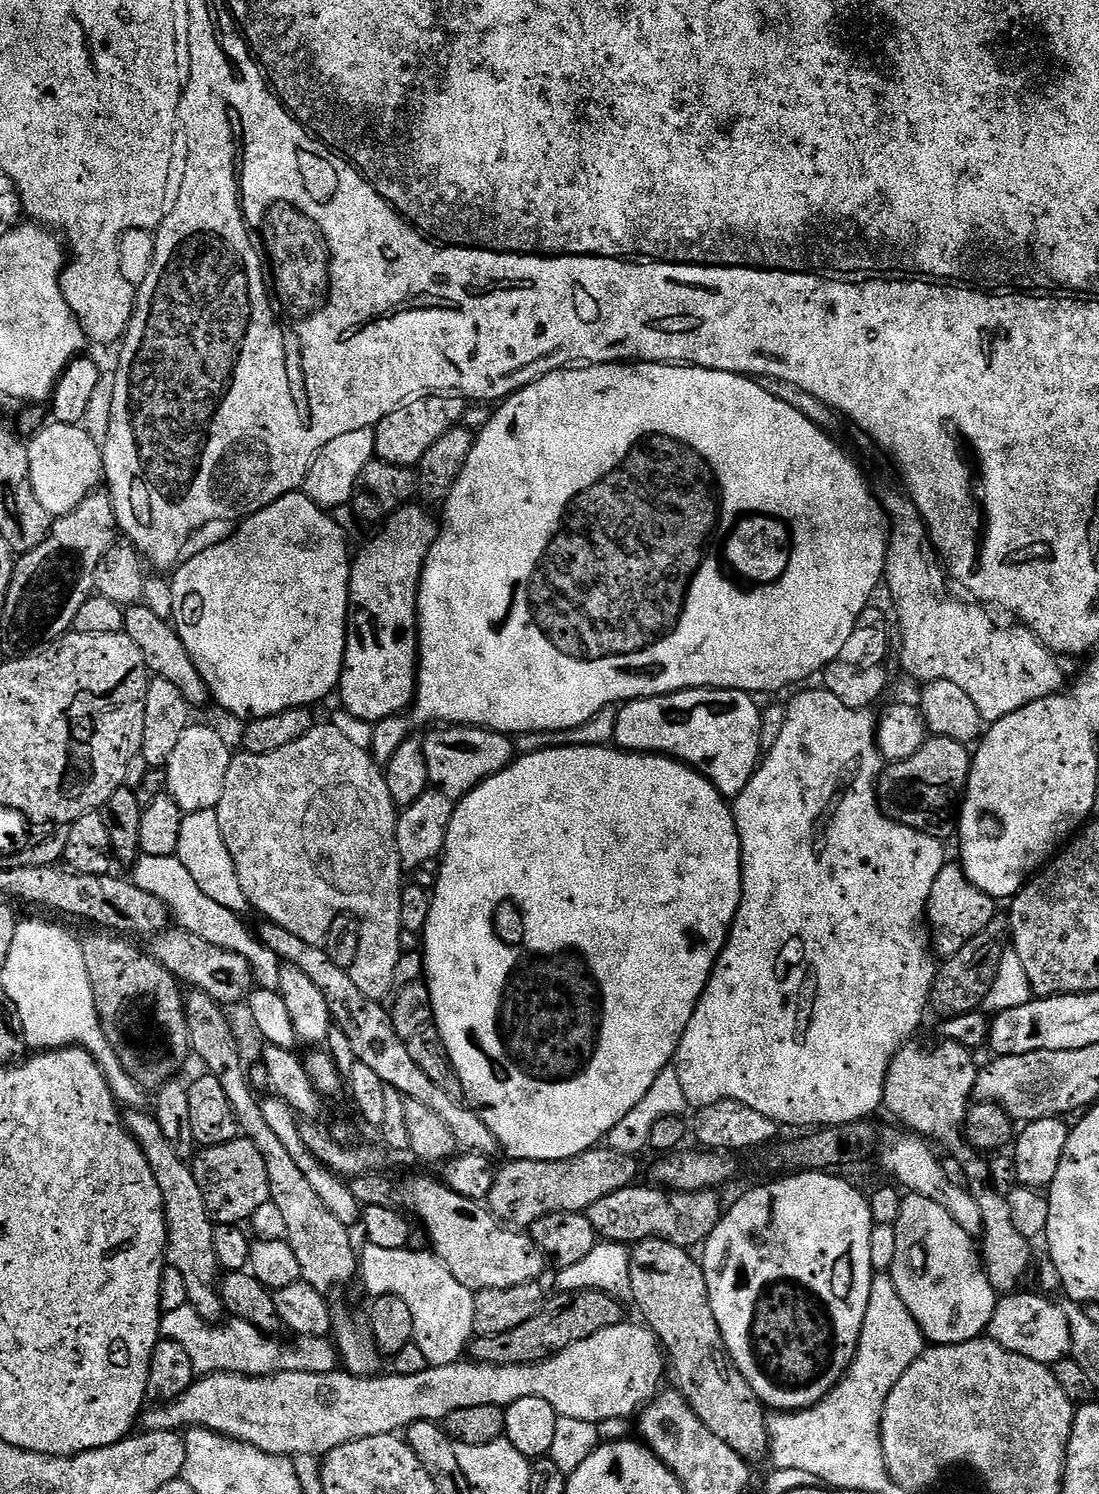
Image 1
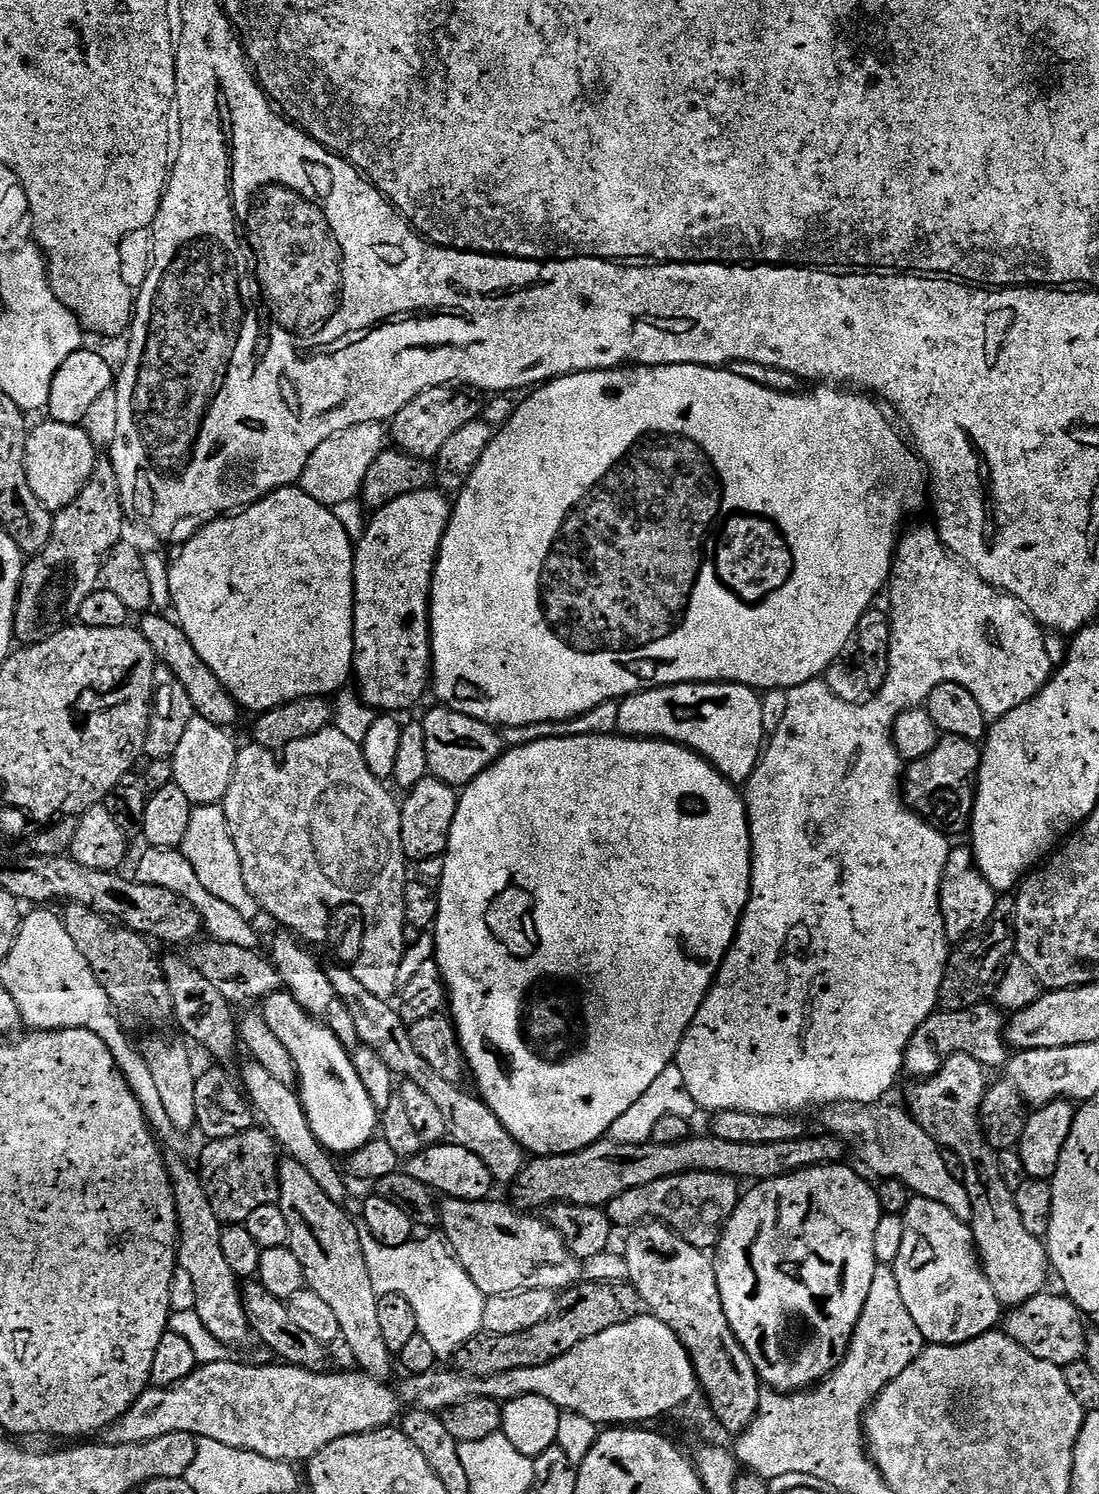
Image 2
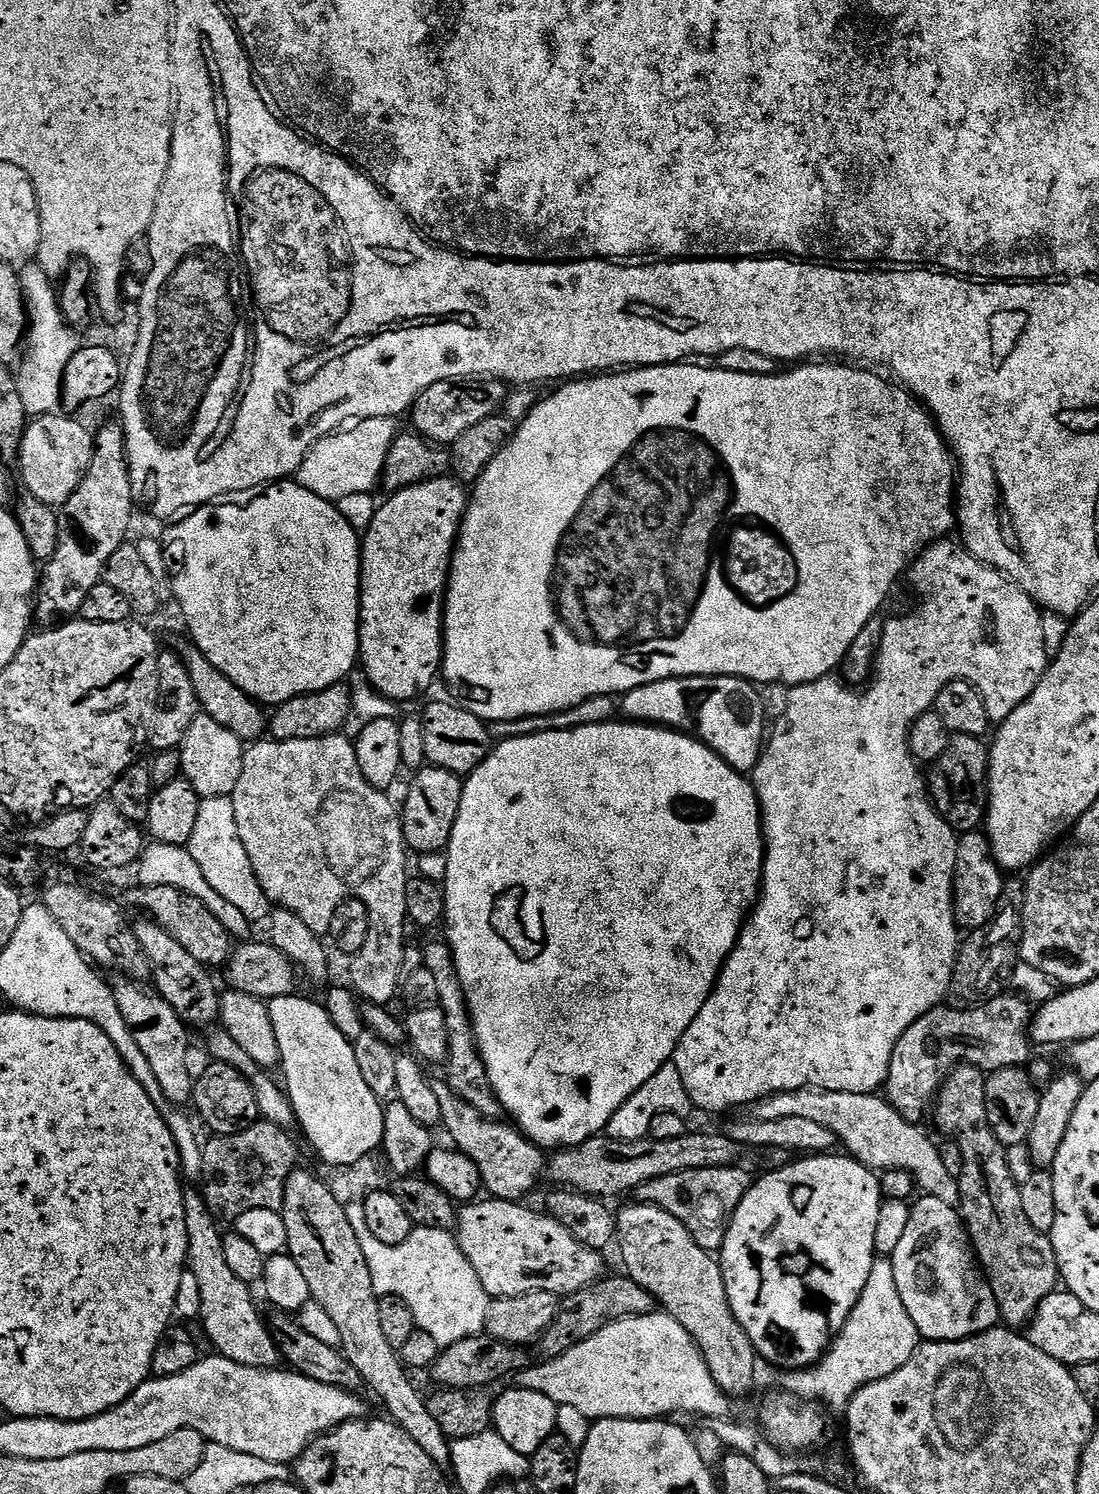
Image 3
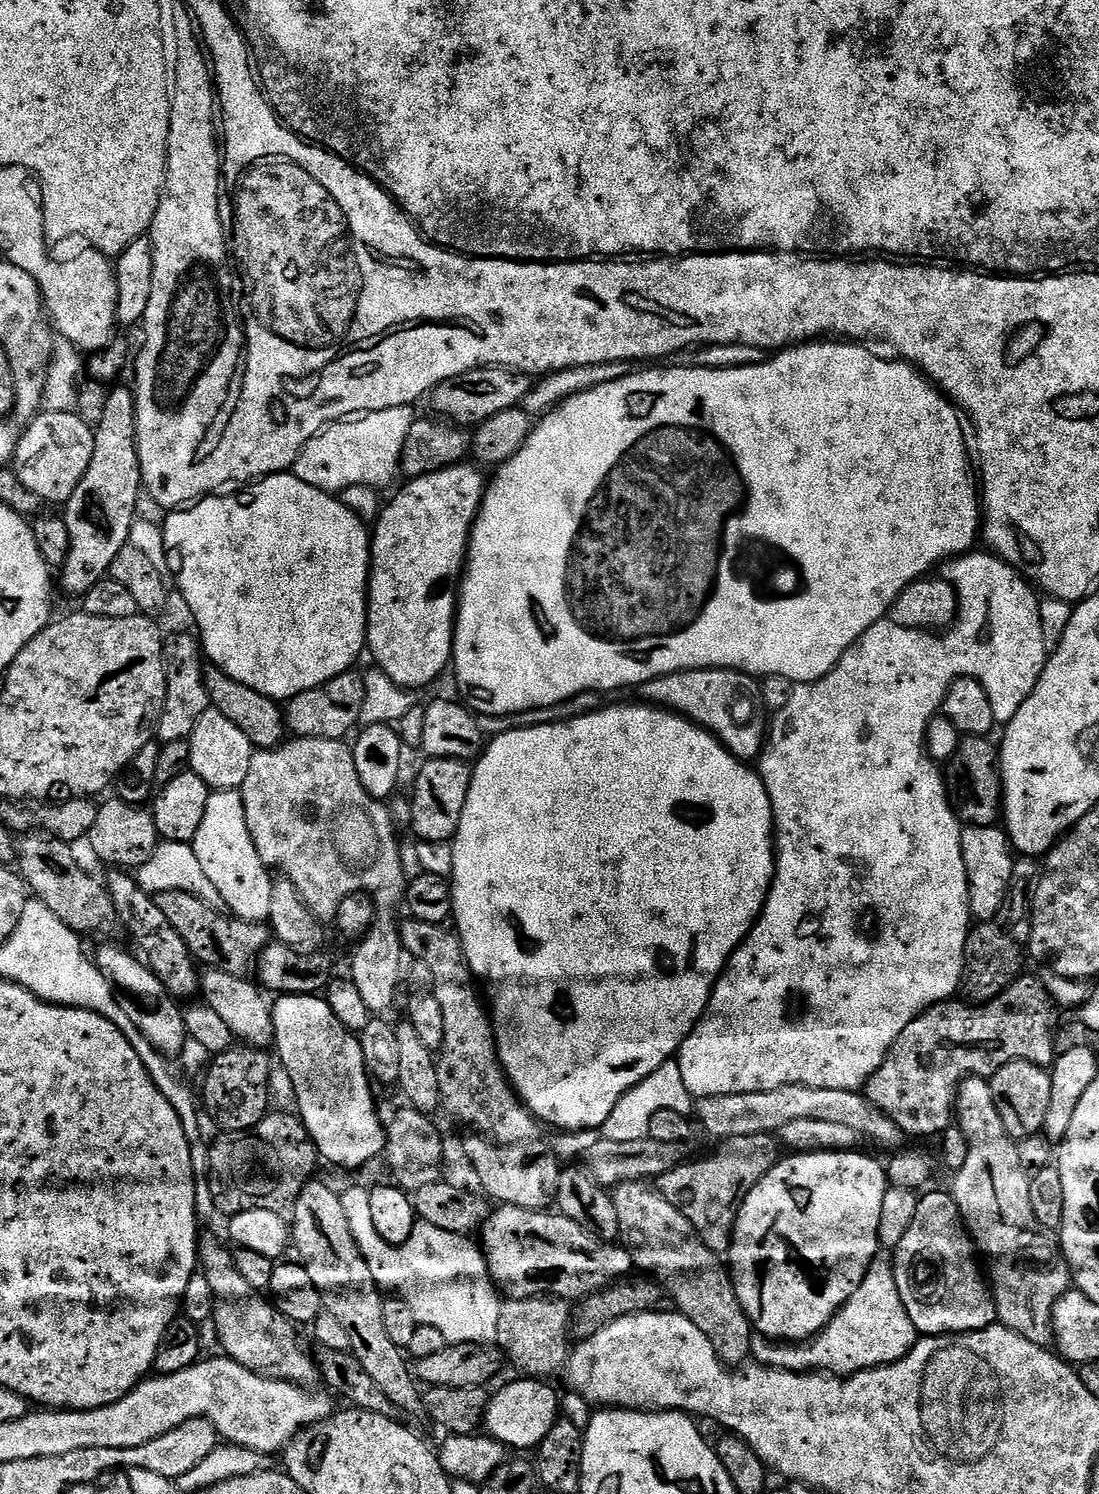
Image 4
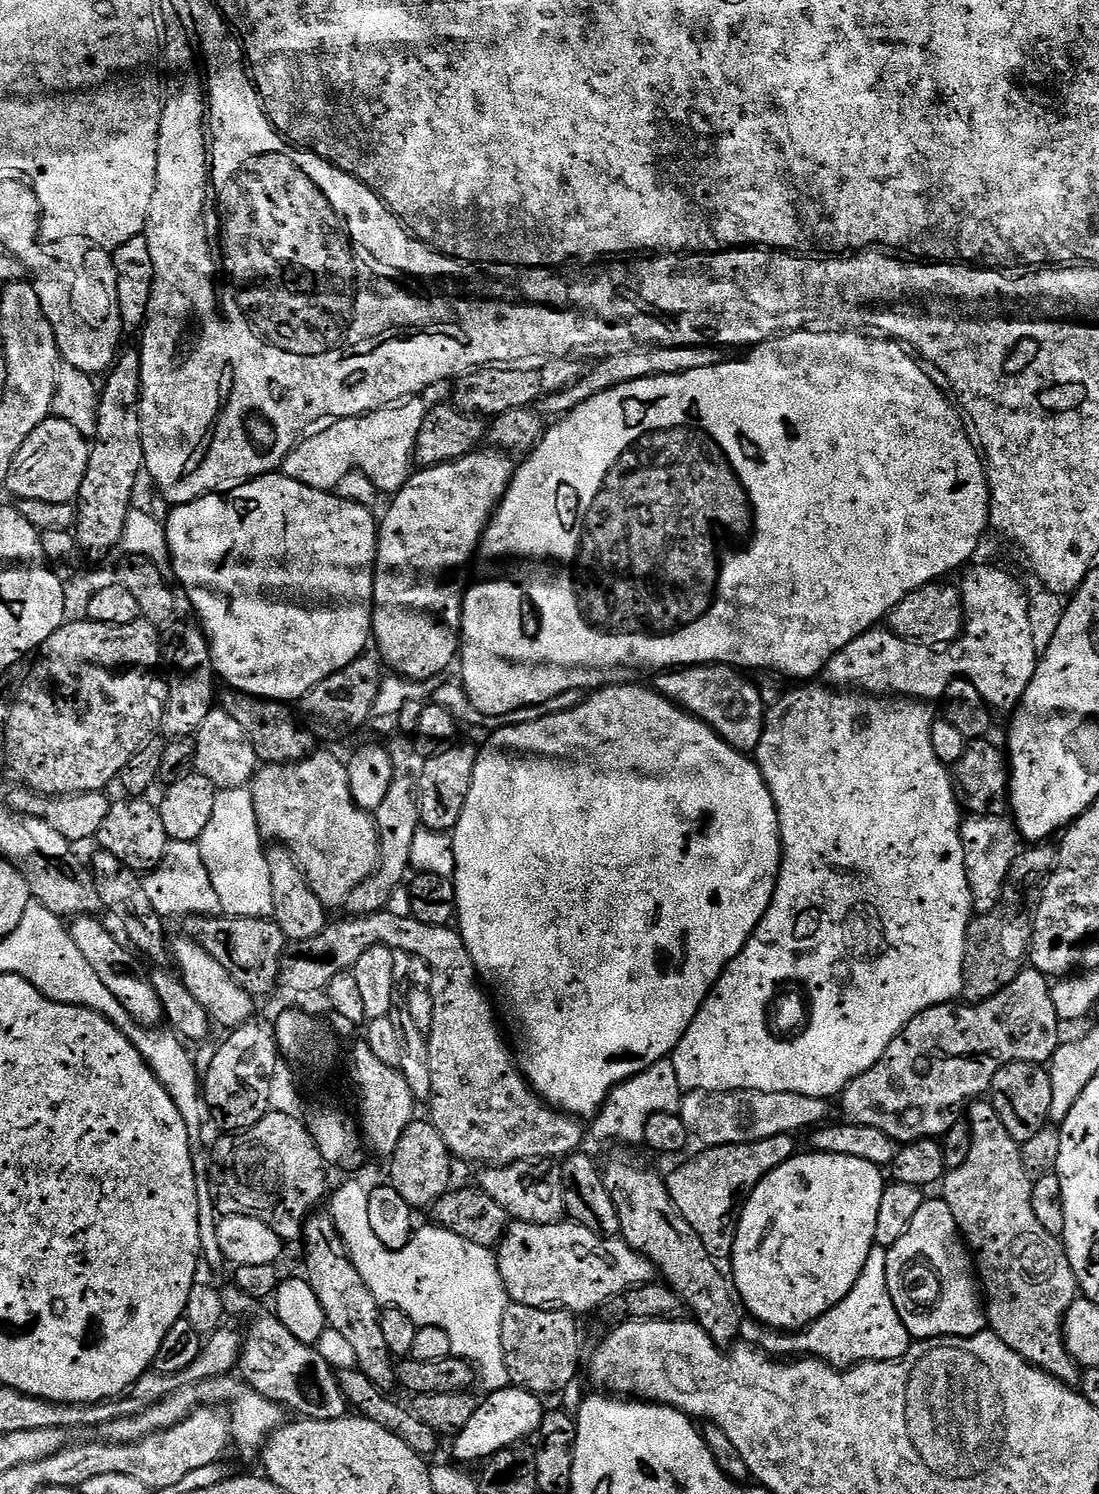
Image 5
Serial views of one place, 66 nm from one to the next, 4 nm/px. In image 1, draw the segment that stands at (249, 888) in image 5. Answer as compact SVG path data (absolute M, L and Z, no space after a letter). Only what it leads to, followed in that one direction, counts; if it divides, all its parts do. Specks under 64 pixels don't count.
M202 810L185 815L182 830L178 834L175 856L182 862L182 866L186 866L187 873L194 878L199 889L213 902L218 902L218 906L226 906L226 910L237 914L249 911L248 899L246 894L242 894L242 884L238 882L238 872L234 870L230 850L226 850L226 842L222 838L215 811Z

